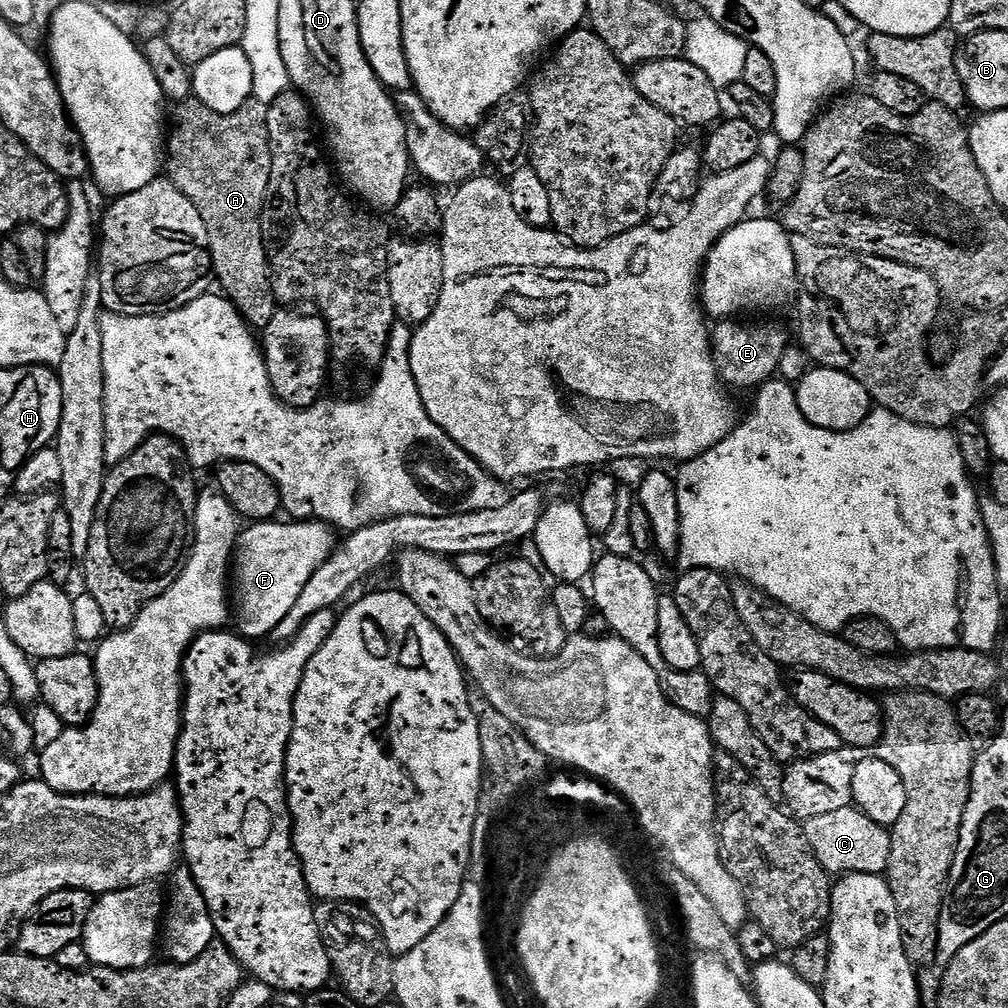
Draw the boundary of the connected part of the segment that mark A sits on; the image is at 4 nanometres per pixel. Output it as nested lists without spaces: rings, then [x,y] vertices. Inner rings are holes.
[[[189,98],[179,101],[175,105],[175,108],[176,113],[173,116],[171,113],[170,131],[166,136],[167,179],[171,180],[172,185],[178,191],[186,194],[186,198],[190,198],[190,202],[194,202],[194,206],[206,226],[208,249],[212,251],[212,270],[218,284],[224,287],[221,288],[223,295],[227,296],[231,300],[232,305],[240,311],[240,316],[243,317],[245,324],[249,328],[263,330],[270,322],[270,318],[274,318],[274,314],[278,311],[278,301],[272,289],[272,270],[268,267],[268,251],[264,245],[264,221],[262,219],[266,212],[266,201],[269,199],[268,183],[270,182],[270,174],[272,173],[272,147],[268,141],[268,105],[253,98],[246,101],[238,110],[234,110],[234,114],[218,114],[214,110],[210,110],[209,106],[204,106],[200,100]]]

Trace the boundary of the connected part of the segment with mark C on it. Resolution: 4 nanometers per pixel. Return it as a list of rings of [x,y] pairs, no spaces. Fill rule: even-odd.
[[[853,806],[834,810],[831,814],[818,814],[818,818],[807,820],[803,829],[820,865],[829,874],[857,872],[879,876],[887,873],[892,854],[892,833],[859,808]]]

